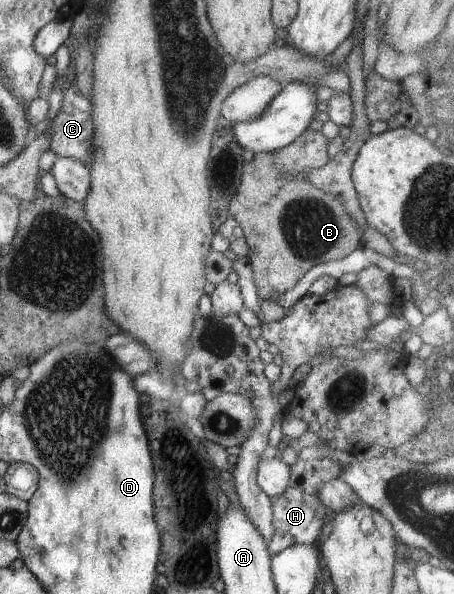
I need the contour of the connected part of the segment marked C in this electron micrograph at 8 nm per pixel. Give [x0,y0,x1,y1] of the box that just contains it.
[49,76,93,164]

